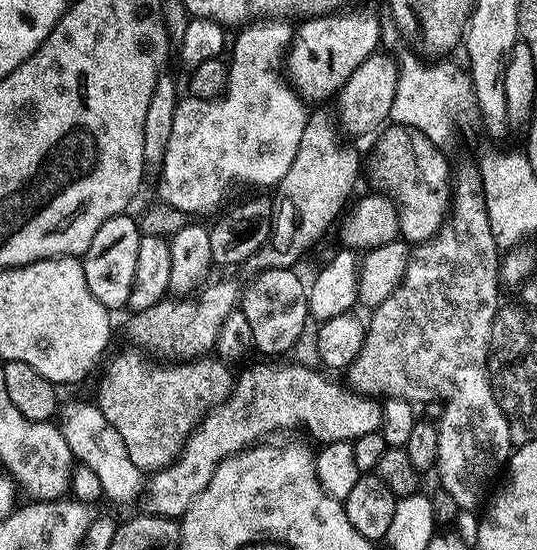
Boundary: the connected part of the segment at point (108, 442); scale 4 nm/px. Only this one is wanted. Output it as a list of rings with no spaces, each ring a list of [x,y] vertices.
[[[93,401],[66,402],[60,406],[60,429],[64,440],[68,440],[68,448],[81,465],[92,468],[100,479],[100,488],[107,499],[124,500],[141,491],[144,484],[144,471],[132,464],[132,456],[128,456],[128,448],[124,448],[124,440],[120,440],[120,432],[104,420]]]

